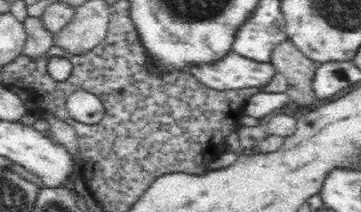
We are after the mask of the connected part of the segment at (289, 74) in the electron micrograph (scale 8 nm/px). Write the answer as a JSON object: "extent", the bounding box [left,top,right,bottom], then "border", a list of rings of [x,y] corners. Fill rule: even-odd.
{"extent":[271,38,318,105],"border":[[[290,38],[274,46],[271,64],[288,81],[287,92],[291,101],[298,105],[308,105],[316,99],[311,82],[318,63],[305,56]]]}

